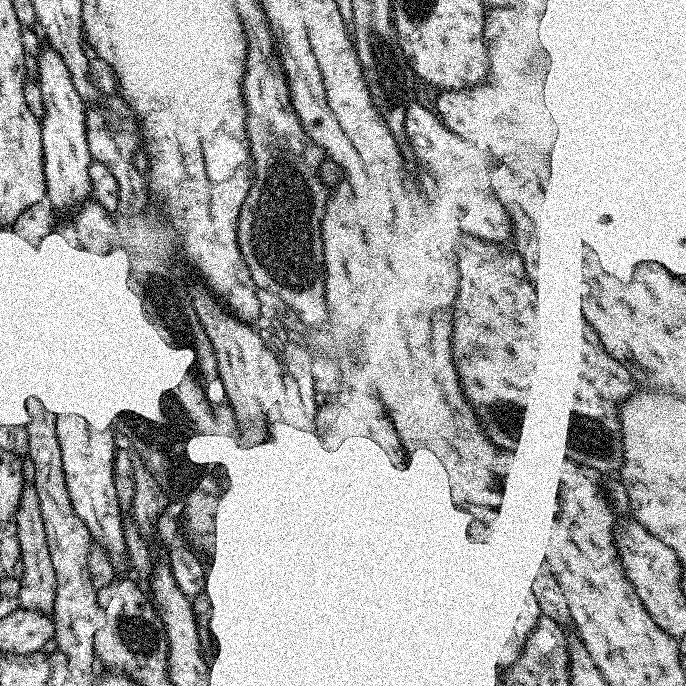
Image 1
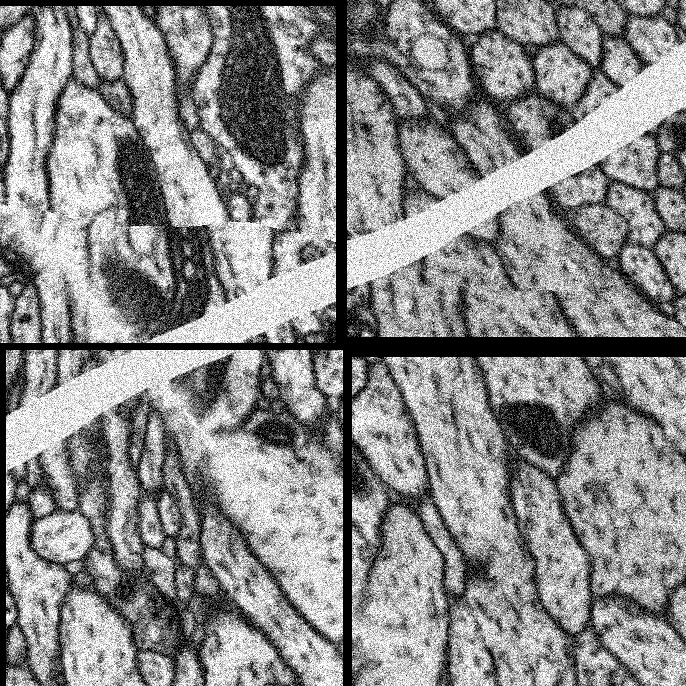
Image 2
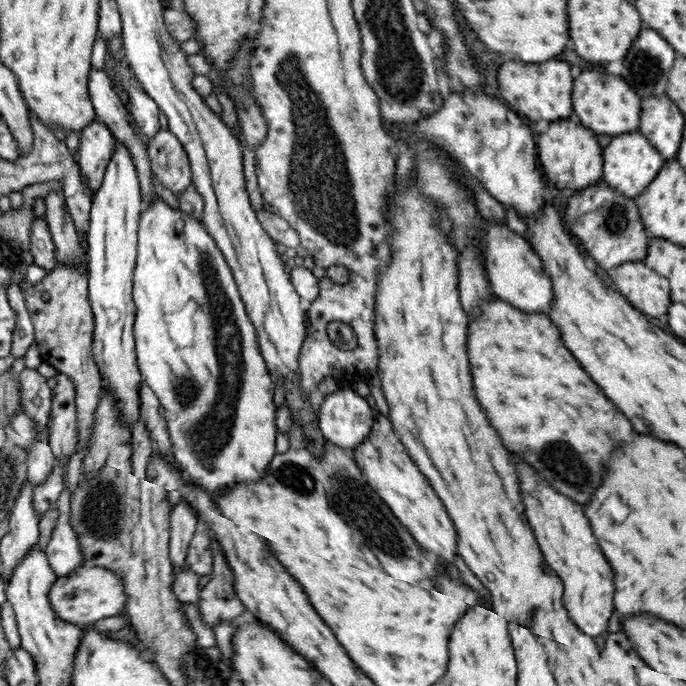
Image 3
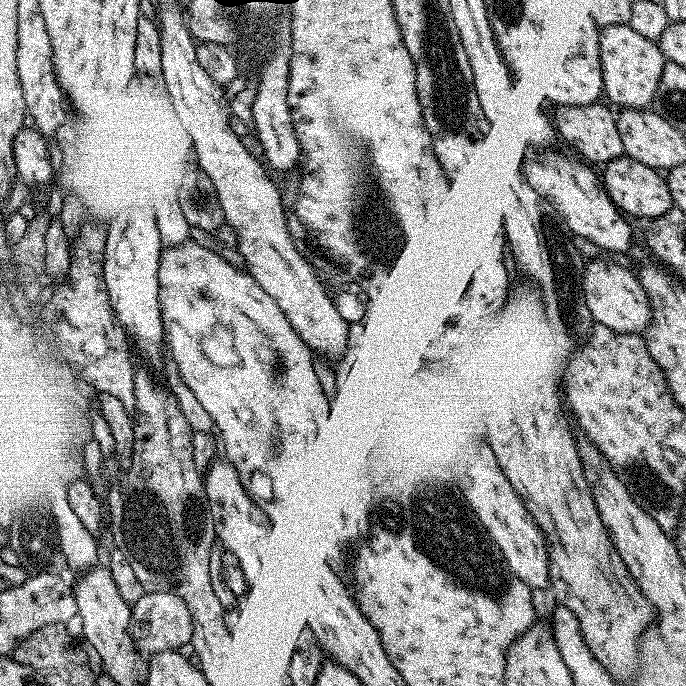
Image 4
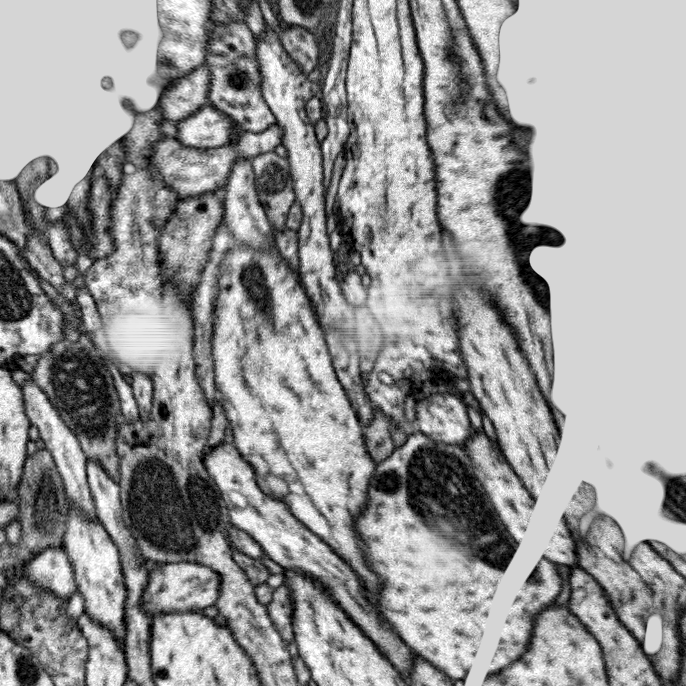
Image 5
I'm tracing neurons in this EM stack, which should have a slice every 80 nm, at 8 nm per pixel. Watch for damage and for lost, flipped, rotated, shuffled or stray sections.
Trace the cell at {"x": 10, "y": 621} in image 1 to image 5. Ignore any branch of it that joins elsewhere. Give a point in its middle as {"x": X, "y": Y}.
{"x": 183, "y": 587}

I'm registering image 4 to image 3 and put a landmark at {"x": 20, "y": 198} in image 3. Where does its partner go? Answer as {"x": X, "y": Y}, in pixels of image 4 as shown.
{"x": 35, "y": 216}

